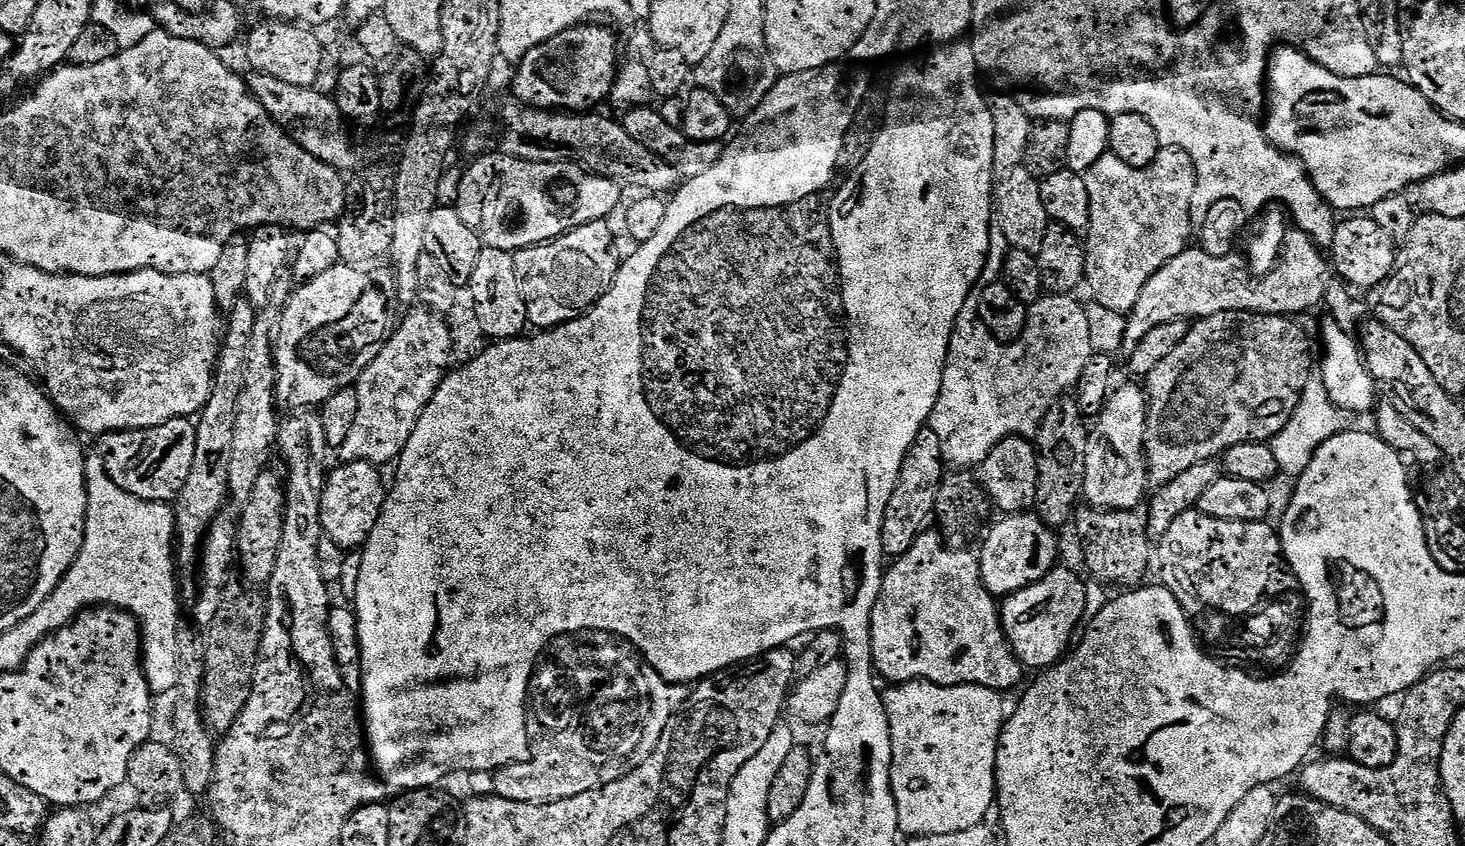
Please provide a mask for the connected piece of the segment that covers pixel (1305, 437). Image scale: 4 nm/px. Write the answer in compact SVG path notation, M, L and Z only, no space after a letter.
M1312 376L1309 377L1306 386L1300 392L1296 409L1292 412L1287 426L1274 436L1270 443L1274 450L1274 456L1278 459L1280 472L1283 475L1292 476L1291 478L1298 478L1313 460L1317 449L1332 436L1349 431L1373 433L1375 428L1375 419L1369 413L1357 414L1337 408L1330 400L1321 377Z

